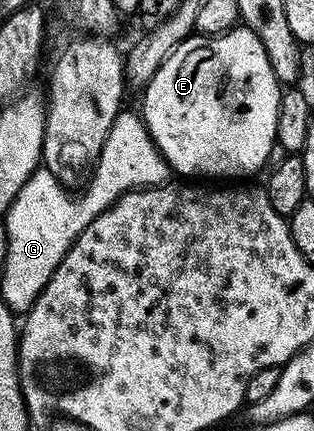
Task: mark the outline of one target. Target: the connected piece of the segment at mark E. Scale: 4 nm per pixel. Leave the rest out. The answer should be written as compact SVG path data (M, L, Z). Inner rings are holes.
M239 24L223 34L207 36L195 33L184 39L168 56L168 60L164 60L164 64L160 64L156 76L152 76L152 80L144 88L143 94L146 95L142 98L140 117L143 124L146 125L146 131L150 133L150 140L157 144L163 160L175 175L186 180L210 180L206 178L238 178L234 180L242 180L245 179L242 178L245 174L254 174L266 161L269 163L271 161L270 153L276 150L276 116L278 115L279 93L280 83L278 77L272 72L272 64L268 64L268 52L264 52L264 44L260 44L260 36L256 36L254 30Z

